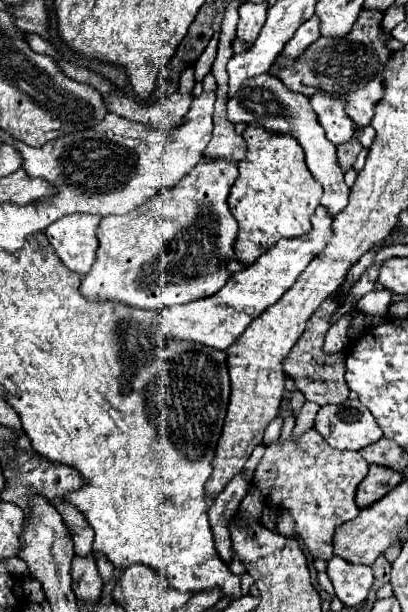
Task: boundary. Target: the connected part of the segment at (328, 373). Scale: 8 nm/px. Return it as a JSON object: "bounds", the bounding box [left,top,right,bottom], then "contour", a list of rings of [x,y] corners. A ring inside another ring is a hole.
{"bounds":[283,298,349,406],"contour":[[[327,298],[315,312],[313,316],[309,318],[307,326],[305,326],[305,332],[301,334],[301,338],[297,340],[297,344],[291,348],[291,352],[287,354],[287,358],[283,360],[285,362],[285,374],[291,376],[293,380],[295,378],[307,378],[311,382],[295,382],[297,390],[301,390],[305,394],[305,398],[309,402],[317,402],[319,406],[325,406],[325,404],[341,404],[347,400],[347,394],[349,394],[349,388],[345,384],[345,354],[343,352],[337,352],[337,354],[327,354],[323,350],[323,342],[325,342],[325,334],[331,326],[331,316],[333,312],[339,308],[339,302],[333,302],[333,298]]]}

